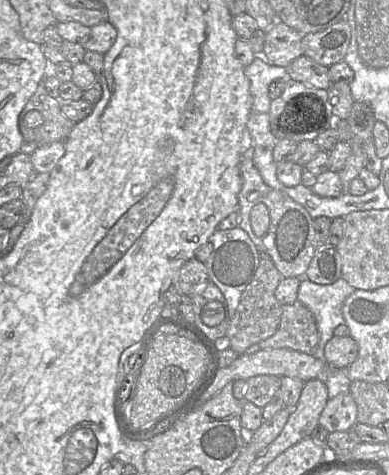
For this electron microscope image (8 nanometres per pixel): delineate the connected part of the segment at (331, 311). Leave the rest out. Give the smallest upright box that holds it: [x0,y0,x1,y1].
[297,278,355,364]

